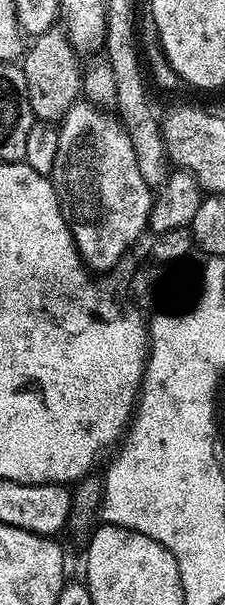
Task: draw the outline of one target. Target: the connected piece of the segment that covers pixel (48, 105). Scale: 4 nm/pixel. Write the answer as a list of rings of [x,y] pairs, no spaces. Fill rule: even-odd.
[[[62,27],[50,28],[30,41],[21,57],[21,67],[25,74],[25,90],[29,106],[36,120],[62,121],[63,116],[80,99],[83,87],[83,72],[74,48],[67,43],[67,34]]]

